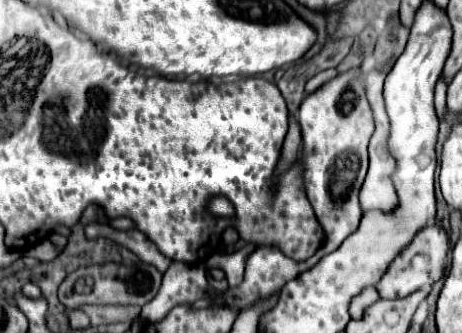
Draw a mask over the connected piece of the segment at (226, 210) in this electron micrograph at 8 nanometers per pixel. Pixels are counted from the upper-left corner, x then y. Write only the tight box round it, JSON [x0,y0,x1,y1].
[208,197,234,217]

